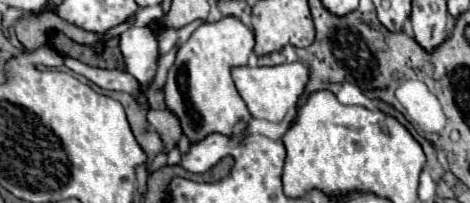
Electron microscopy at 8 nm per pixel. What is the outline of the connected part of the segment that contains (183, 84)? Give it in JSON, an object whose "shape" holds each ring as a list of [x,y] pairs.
{"shape":[[[225,17],[217,23],[201,25],[189,41],[179,47],[165,83],[165,105],[167,111],[179,119],[181,131],[189,143],[199,143],[213,133],[221,133],[231,139],[243,139],[247,135],[251,115],[235,89],[231,71],[247,65],[253,45],[253,33],[239,19]]]}

